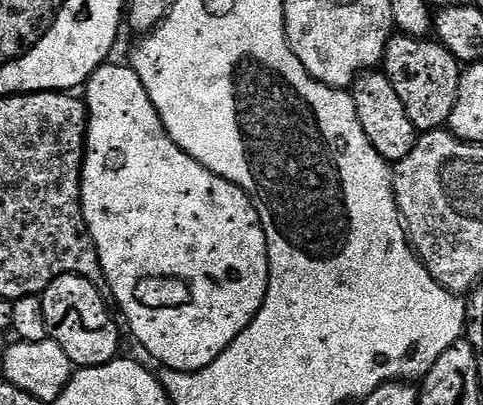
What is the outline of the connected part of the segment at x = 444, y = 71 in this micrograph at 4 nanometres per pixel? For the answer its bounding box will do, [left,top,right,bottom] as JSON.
[382,34,462,132]

